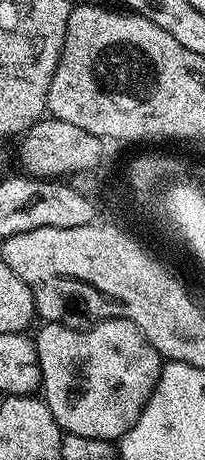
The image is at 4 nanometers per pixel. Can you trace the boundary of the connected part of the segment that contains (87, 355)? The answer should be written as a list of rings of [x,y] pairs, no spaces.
[[[110,317],[100,319],[95,322],[93,329],[84,329],[79,333],[76,329],[64,325],[60,321],[49,321],[41,324],[41,329],[34,333],[36,342],[36,350],[38,351],[38,363],[42,367],[42,400],[50,407],[50,411],[54,415],[54,419],[60,424],[64,433],[73,433],[74,435],[86,435],[86,439],[102,439],[113,443],[119,442],[121,437],[125,437],[134,427],[136,420],[142,415],[142,411],[146,407],[146,403],[150,399],[150,395],[154,391],[154,387],[160,378],[162,368],[162,358],[160,352],[157,351],[146,339],[146,335],[142,335],[142,331],[134,324],[130,323],[124,317]]]

